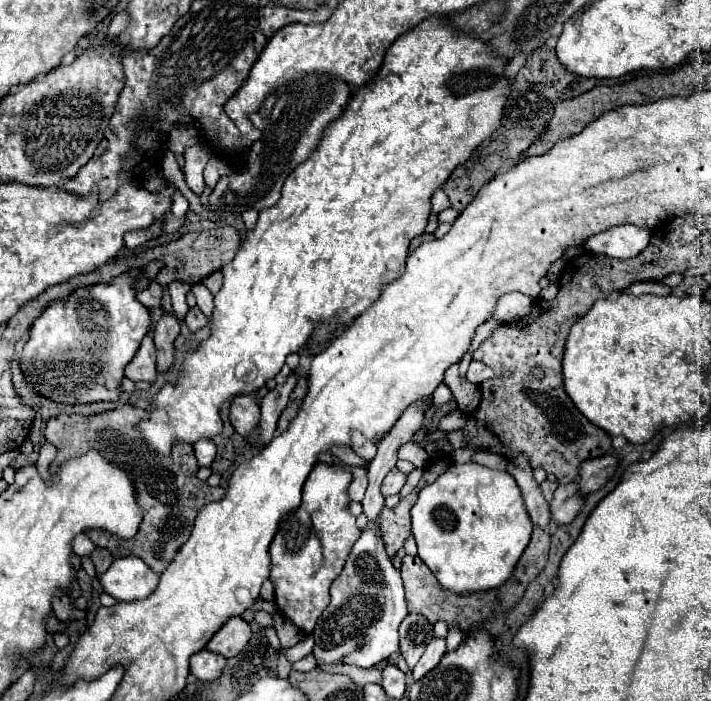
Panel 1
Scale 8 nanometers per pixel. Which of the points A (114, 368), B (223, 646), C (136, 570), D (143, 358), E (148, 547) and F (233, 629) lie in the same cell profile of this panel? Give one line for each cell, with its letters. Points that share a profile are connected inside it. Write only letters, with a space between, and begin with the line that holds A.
A
B F
C
D
E

